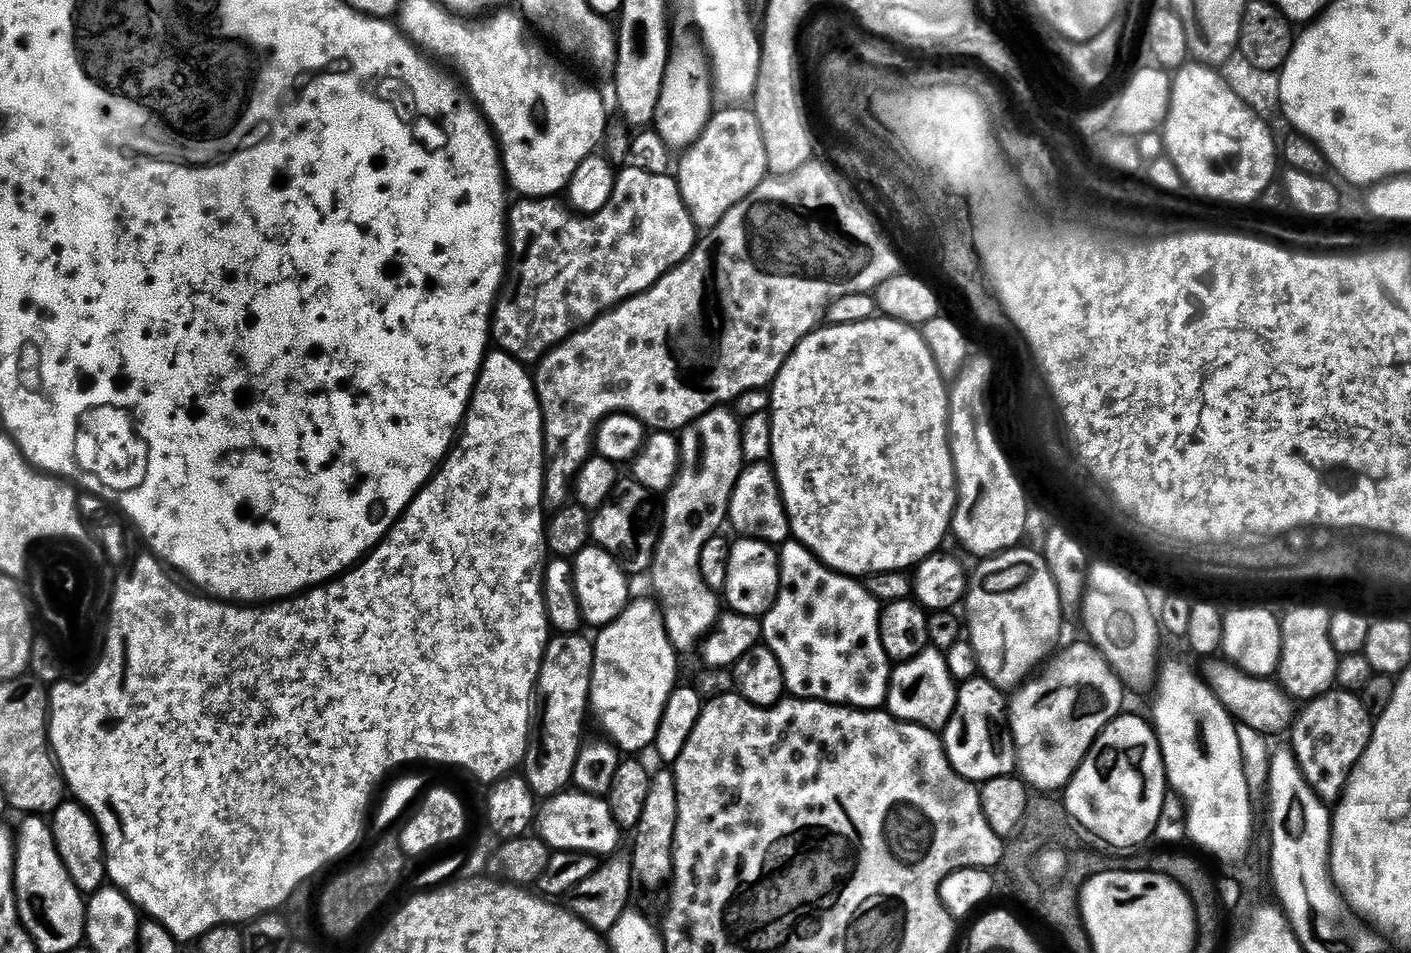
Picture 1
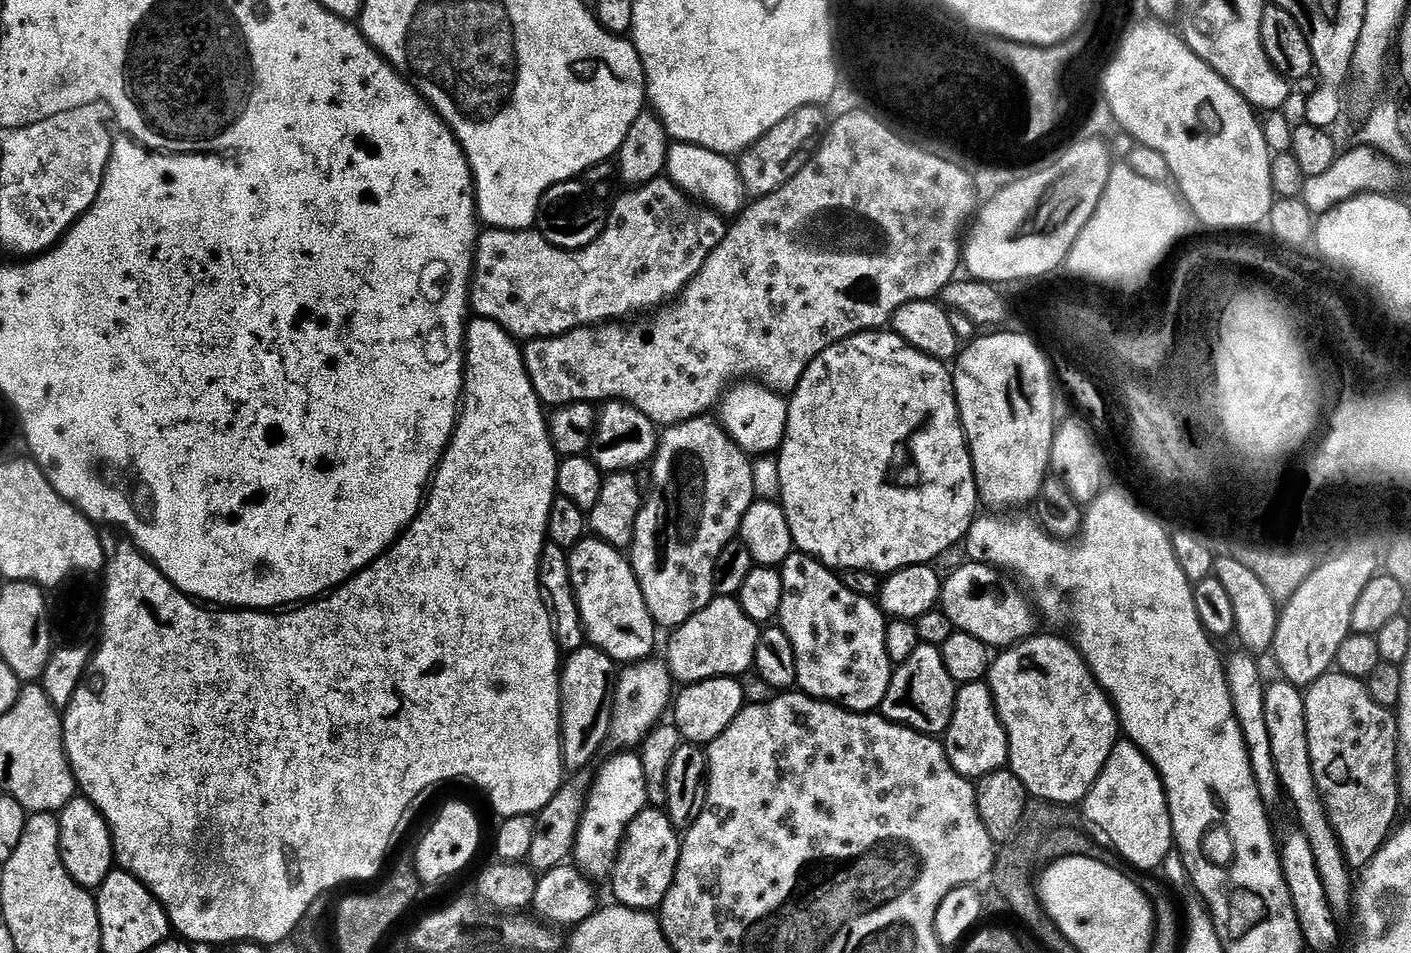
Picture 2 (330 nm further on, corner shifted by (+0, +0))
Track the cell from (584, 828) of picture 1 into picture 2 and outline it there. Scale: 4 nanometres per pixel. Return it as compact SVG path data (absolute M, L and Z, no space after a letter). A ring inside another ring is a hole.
M643 808L638 818L630 822L610 877L612 892L616 895L615 903L619 907L639 912L659 909L678 870L681 839L681 833L672 825L664 808Z

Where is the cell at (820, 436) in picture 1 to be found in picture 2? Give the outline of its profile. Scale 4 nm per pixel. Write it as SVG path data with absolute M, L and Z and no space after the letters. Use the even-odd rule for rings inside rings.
M891 330L860 332L857 336L851 336L822 350L822 354L818 354L818 358L810 362L798 386L790 393L786 434L778 449L778 503L784 507L784 513L790 522L793 545L799 551L813 556L815 560L833 570L853 568L877 574L891 574L899 568L909 568L915 564L931 565L935 556L942 555L947 548L954 547L959 540L961 543L967 537L970 526L978 515L976 475L968 440L964 437L960 411L956 405L952 372L944 368L947 367L941 361L914 350Z

